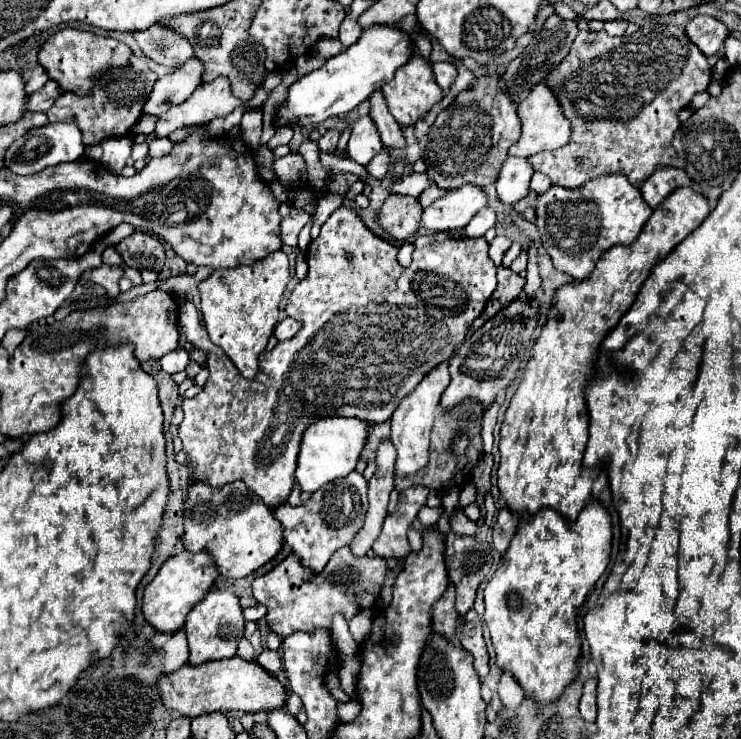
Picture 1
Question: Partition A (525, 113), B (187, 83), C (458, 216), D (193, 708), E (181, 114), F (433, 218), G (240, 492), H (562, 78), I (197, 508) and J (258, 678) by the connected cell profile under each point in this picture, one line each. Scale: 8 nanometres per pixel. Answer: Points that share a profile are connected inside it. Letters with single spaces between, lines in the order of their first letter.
A
B
C F
D J
E
G I
H

